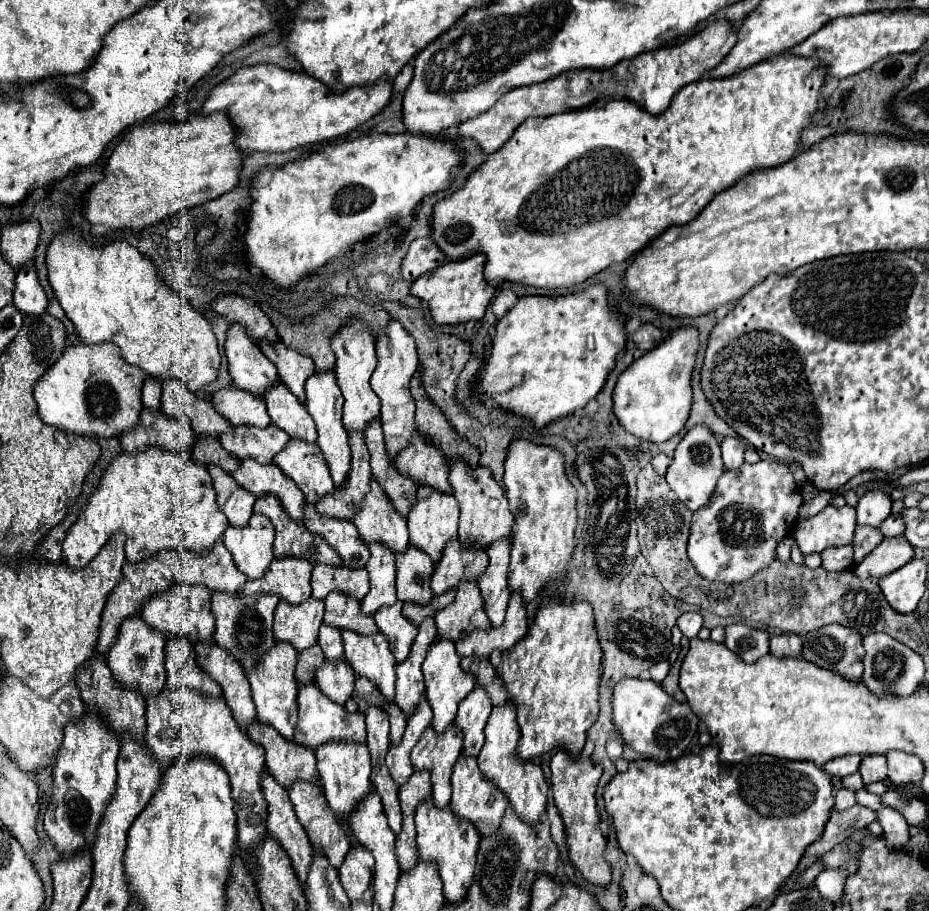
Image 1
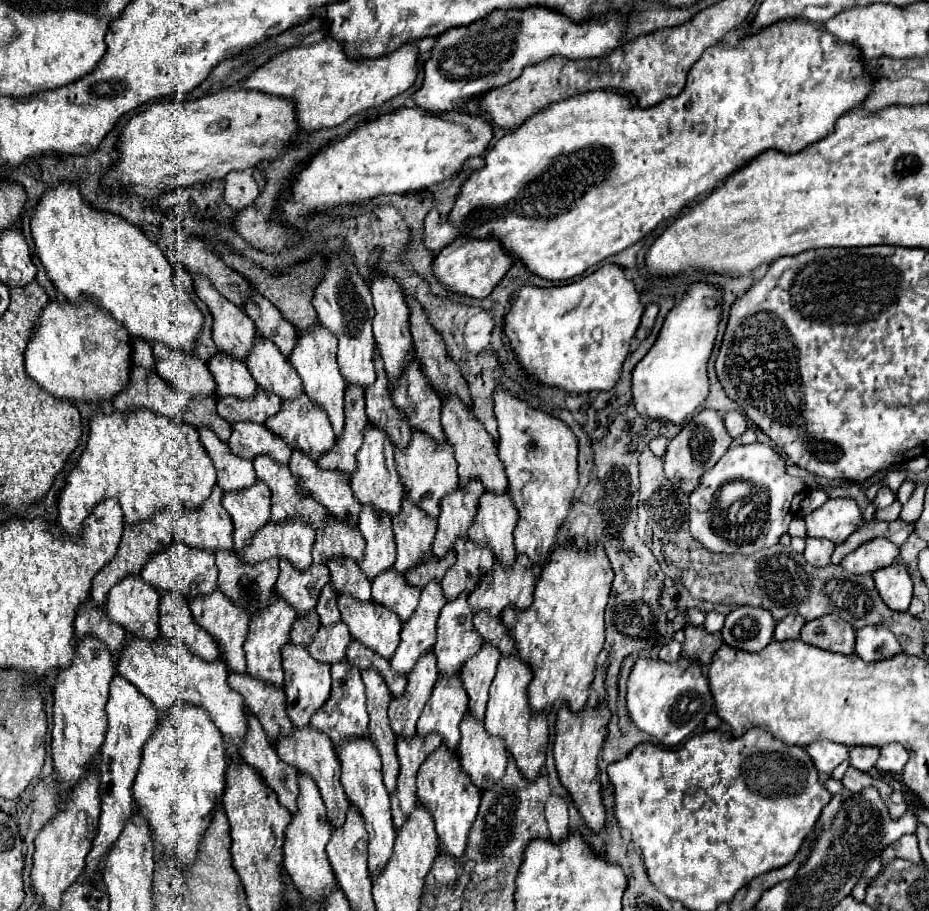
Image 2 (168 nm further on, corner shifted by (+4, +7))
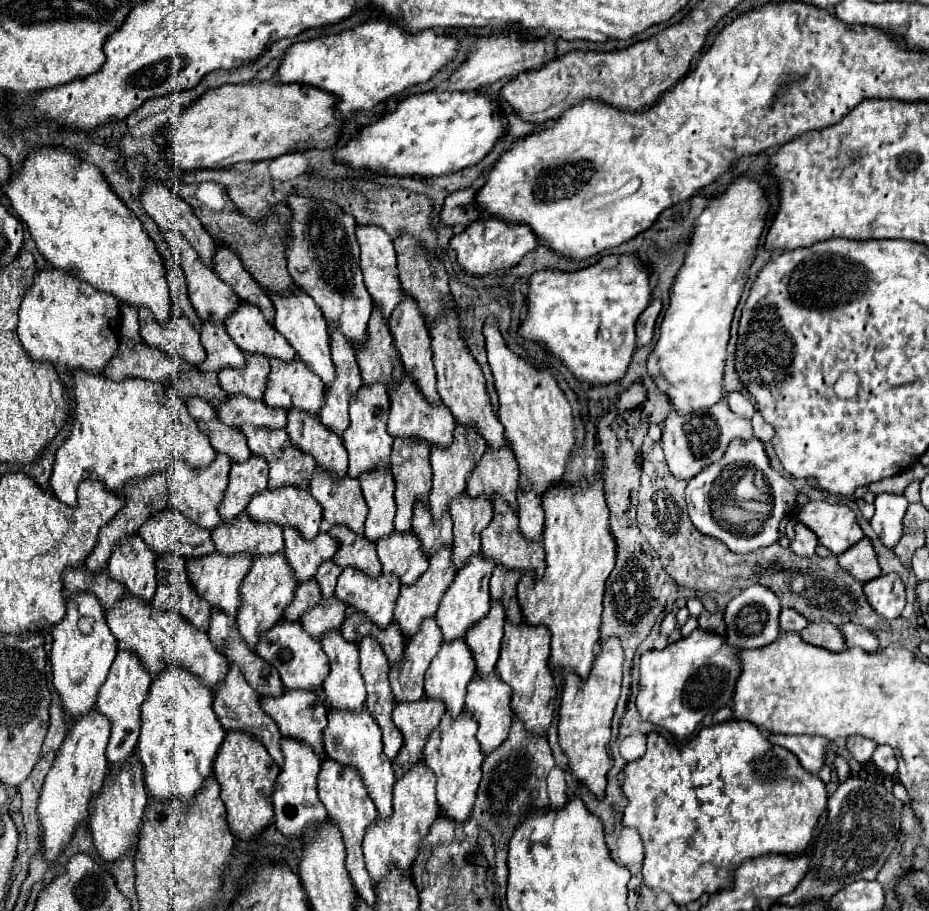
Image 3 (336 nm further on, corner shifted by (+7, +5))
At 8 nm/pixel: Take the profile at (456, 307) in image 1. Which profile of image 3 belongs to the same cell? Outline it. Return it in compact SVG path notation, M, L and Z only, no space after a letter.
M480 218L464 228L460 234L452 236L450 248L456 252L458 266L468 276L488 276L488 274L506 274L512 266L516 266L524 254L538 246L536 238L532 238L532 230L528 226L504 226L502 222L492 222L492 218Z

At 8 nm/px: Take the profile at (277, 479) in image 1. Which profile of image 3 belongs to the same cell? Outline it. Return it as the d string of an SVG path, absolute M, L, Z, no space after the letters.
M226 398L224 406L220 406L218 418L222 424L230 428L242 428L244 424L256 428L286 428L284 410L268 410L262 402L250 402L248 398Z

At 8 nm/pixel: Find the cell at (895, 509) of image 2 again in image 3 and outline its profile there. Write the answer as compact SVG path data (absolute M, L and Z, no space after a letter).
M808 502L806 506L798 506L794 514L796 520L808 526L818 536L820 544L834 554L842 554L864 536L856 514L844 504Z

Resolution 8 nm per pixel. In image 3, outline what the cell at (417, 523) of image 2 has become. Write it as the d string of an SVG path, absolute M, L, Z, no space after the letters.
M394 442L392 444L392 474L396 480L396 518L394 518L394 530L398 534L408 534L414 508L416 504L424 504L426 508L430 506L430 490L432 490L432 470L430 470L430 460L428 460L428 446L412 446L412 442Z

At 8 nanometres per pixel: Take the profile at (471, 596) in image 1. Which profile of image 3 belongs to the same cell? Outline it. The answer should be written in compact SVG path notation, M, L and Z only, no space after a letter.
M466 494L460 502L452 504L450 510L454 522L454 548L452 548L452 564L462 570L472 554L480 552L480 532L492 520L492 504L486 498L470 500Z

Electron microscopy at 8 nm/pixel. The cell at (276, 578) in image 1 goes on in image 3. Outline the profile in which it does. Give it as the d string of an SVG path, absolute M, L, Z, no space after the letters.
M264 490L248 504L248 516L258 524L276 524L276 526L292 526L296 532L302 534L304 540L314 540L318 534L318 526L322 520L322 510L312 494L300 494L298 490Z

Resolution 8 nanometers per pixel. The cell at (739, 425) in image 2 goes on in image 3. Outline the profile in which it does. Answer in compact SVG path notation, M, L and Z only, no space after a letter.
M732 392L728 396L728 406L740 418L752 418L752 414L754 414L754 402L752 402L752 398L748 398L742 392Z

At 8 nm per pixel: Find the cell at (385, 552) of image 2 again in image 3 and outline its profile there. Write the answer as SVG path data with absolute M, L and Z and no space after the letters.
M372 474L360 482L362 496L368 504L366 518L366 538L372 544L388 538L392 530L392 520L396 514L394 506L394 478L384 478L384 474Z

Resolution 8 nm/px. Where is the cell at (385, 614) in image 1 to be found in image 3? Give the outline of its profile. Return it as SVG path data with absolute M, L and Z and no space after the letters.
M392 532L392 538L386 538L376 546L376 552L382 564L382 574L396 576L402 586L416 584L428 568L428 560L420 552L418 538L412 532L404 538Z

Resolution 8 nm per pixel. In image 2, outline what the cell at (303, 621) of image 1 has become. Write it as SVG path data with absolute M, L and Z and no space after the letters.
M283 560L275 590L297 610L299 616L305 616L309 610L315 608L319 592L327 582L327 564L311 564L307 572L297 572L297 568L291 568L291 564Z

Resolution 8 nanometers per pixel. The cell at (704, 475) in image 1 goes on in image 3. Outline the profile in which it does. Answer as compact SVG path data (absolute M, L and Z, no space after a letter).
M722 400L714 406L710 406L708 410L698 410L692 414L670 412L668 422L664 424L664 430L662 430L662 448L664 448L664 456L666 456L672 476L688 482L696 474L700 474L700 470L704 470L712 462L718 462L724 456L724 452L732 440L746 442L750 438L752 438L750 420L736 418L728 410L728 404Z

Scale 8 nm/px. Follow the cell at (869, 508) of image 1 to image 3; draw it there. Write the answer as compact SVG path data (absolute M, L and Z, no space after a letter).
M878 494L874 500L876 512L870 520L870 526L874 532L886 540L882 540L886 546L894 546L898 538L902 538L902 518L908 508L908 500L904 496L896 494Z

